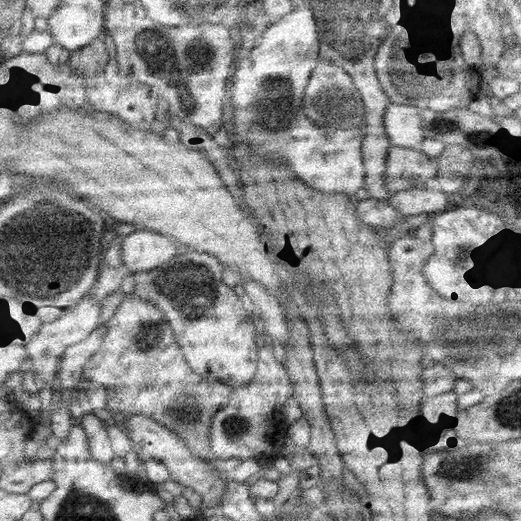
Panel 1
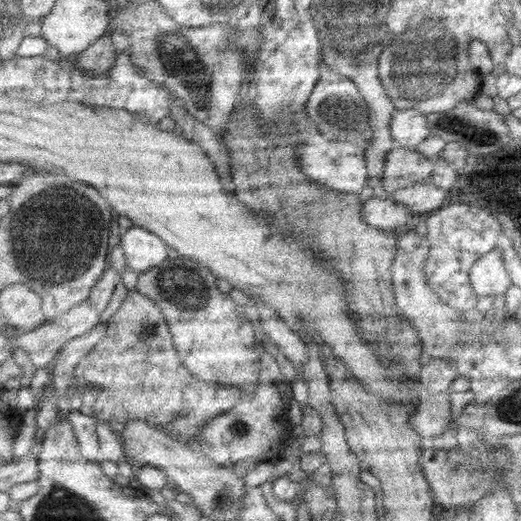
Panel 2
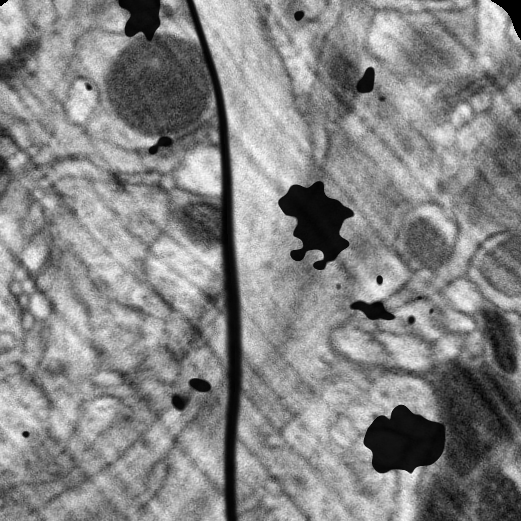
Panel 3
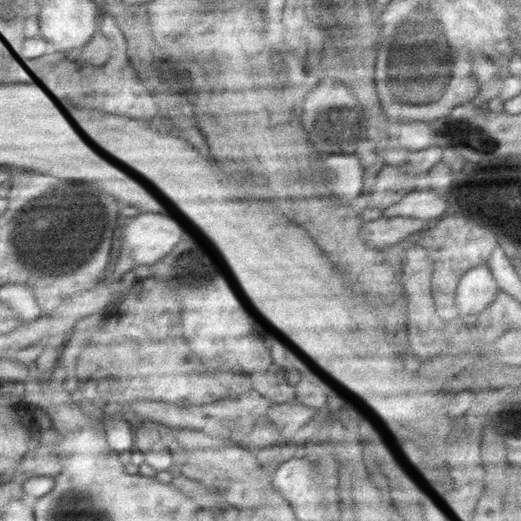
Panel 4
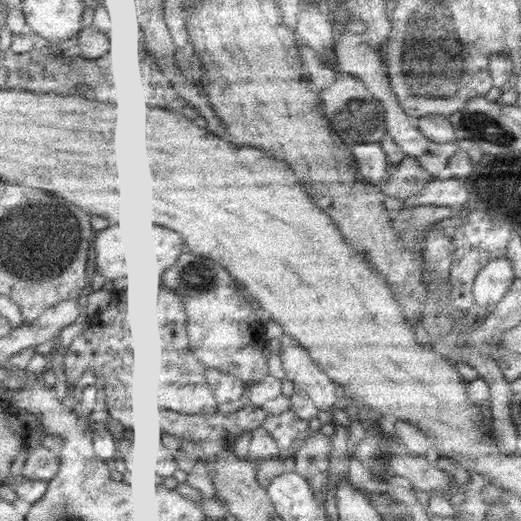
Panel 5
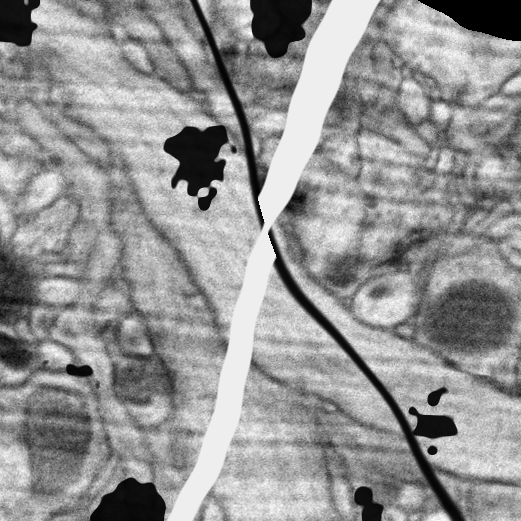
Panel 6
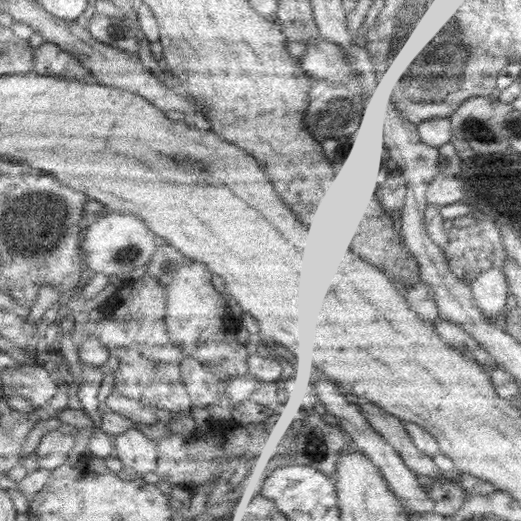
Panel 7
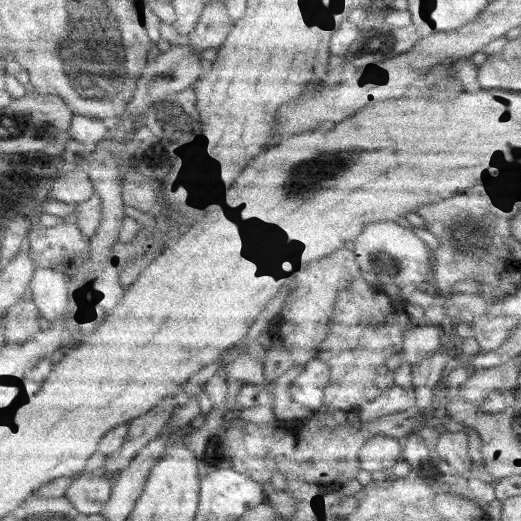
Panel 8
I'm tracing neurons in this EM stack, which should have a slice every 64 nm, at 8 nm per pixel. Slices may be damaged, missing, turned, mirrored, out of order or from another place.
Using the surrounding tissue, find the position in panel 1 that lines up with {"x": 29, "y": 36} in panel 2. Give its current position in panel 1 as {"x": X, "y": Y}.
{"x": 34, "y": 28}

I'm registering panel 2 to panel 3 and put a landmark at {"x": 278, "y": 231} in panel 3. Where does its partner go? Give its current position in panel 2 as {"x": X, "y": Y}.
{"x": 240, "y": 215}

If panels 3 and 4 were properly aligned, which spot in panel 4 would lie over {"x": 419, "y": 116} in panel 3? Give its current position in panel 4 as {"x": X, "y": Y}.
{"x": 248, "y": 42}

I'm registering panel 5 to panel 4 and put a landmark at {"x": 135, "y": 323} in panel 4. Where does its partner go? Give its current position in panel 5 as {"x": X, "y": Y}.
{"x": 115, "y": 333}

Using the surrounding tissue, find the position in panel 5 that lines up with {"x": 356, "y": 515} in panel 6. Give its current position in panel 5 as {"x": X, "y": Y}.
{"x": 164, "y": 16}

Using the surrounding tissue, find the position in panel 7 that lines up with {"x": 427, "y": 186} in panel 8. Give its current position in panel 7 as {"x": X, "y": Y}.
{"x": 78, "y": 169}

